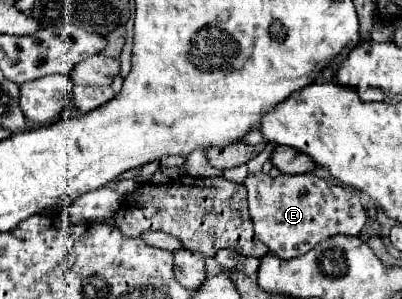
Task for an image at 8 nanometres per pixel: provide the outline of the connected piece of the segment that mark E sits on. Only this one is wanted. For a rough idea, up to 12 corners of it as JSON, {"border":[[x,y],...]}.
{"border":[[305,175],[245,179],[255,235],[291,259],[367,223],[359,195]]}

